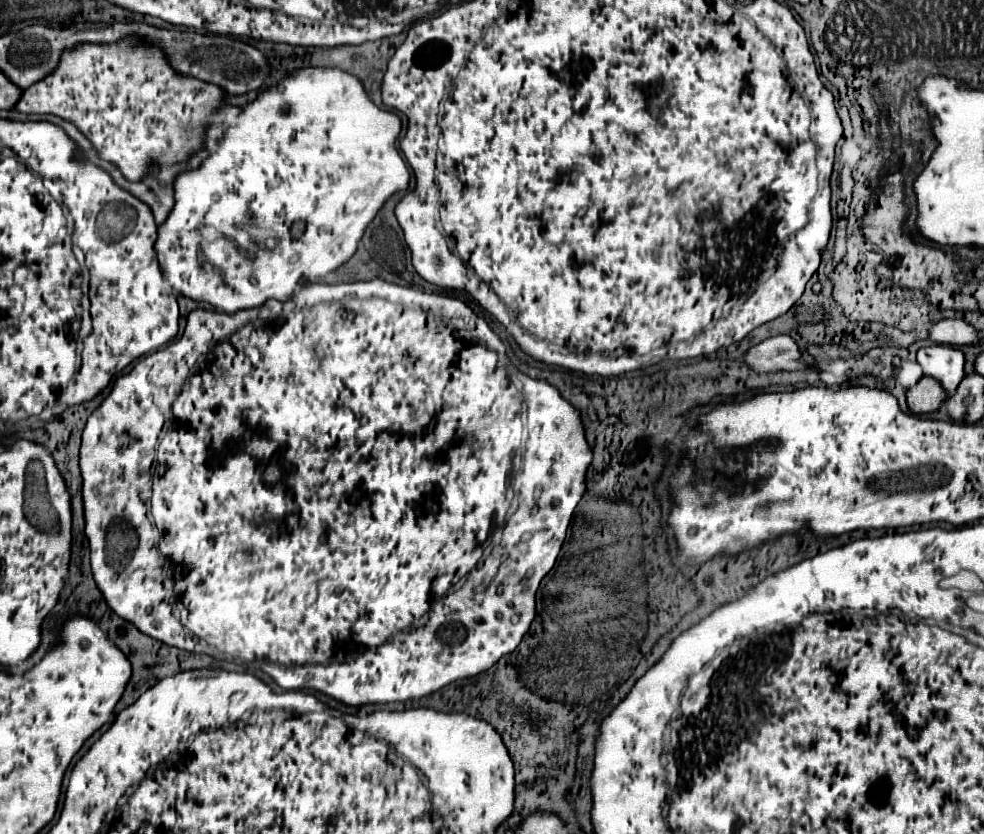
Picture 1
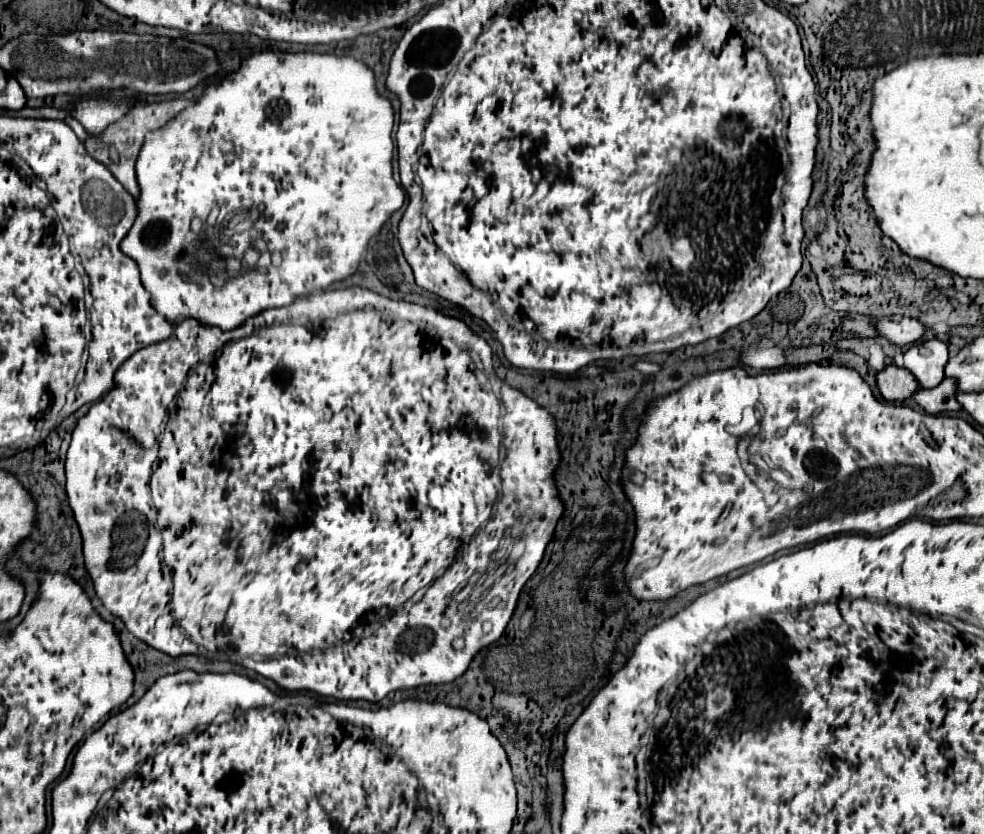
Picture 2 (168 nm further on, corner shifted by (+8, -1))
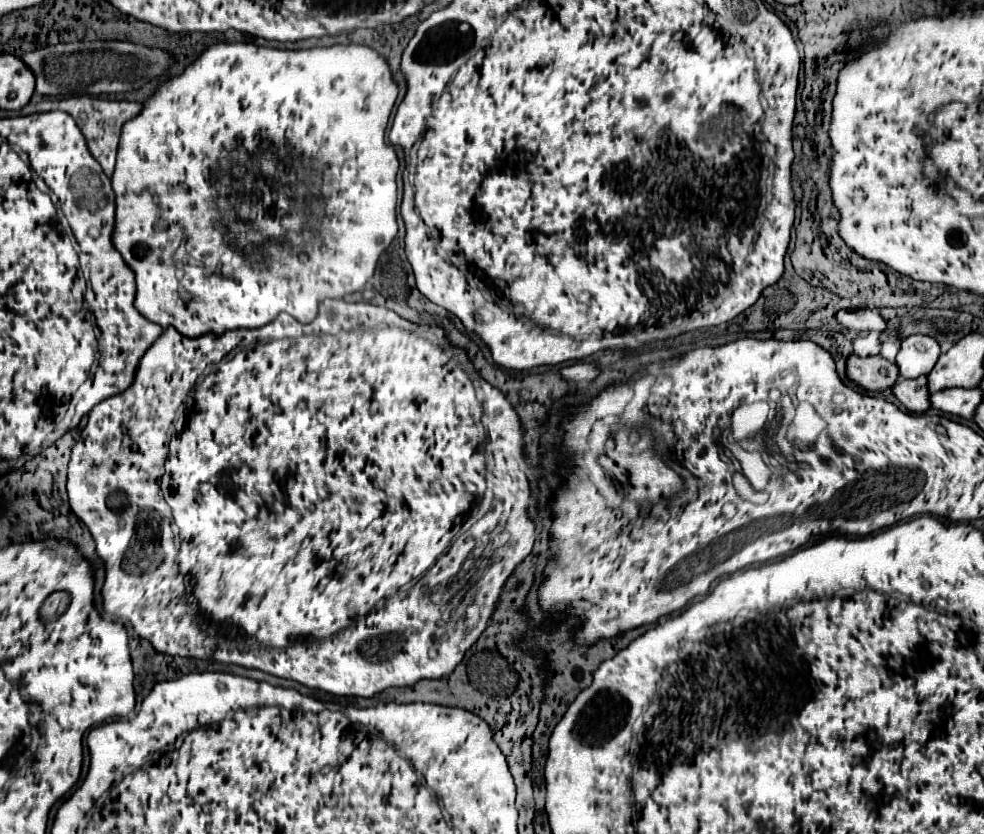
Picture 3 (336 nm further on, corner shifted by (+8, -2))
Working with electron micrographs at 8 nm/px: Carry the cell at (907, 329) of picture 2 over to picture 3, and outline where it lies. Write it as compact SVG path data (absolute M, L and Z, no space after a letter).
M857 309L857 311L839 311L837 319L843 327L853 331L877 331L887 329L887 321L875 309Z

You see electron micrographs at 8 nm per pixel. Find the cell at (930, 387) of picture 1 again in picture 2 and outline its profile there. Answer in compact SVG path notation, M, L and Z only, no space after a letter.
M893 364L877 372L875 380L881 396L889 402L903 402L905 398L911 398L917 390L917 380L905 368Z

